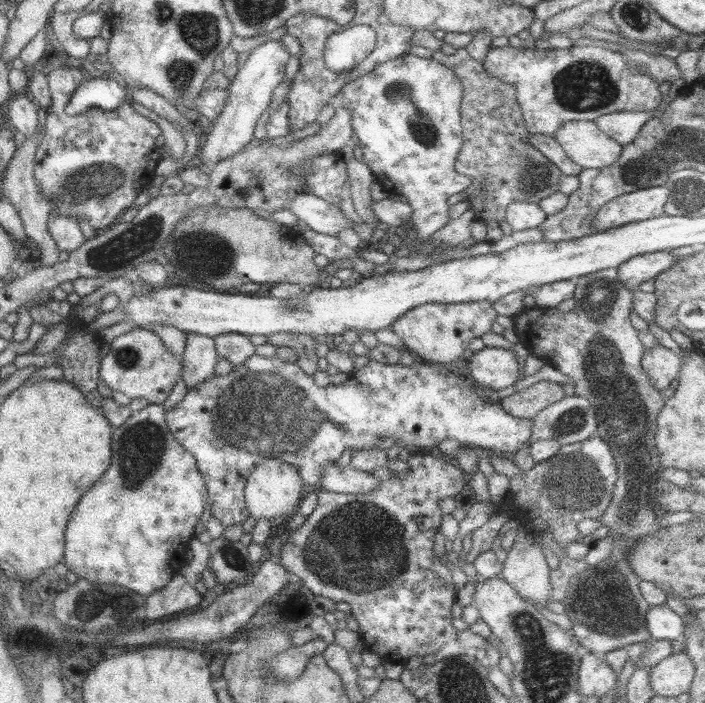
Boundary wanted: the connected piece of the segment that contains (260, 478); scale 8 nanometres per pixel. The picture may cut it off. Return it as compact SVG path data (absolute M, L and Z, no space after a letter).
M266 459L256 463L250 473L248 479L245 480L244 498L245 507L249 512L249 516L260 520L260 518L276 518L276 516L290 517L297 513L300 506L300 500L304 498L301 494L304 480L299 475L299 470L287 461L280 459Z

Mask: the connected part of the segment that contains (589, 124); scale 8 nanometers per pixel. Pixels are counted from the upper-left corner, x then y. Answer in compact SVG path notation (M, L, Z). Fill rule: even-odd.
M594 121L564 123L554 138L566 156L584 169L599 169L614 164L623 147L606 136Z

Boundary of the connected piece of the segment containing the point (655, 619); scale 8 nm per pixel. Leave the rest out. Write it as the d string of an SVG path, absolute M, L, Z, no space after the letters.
M666 603L651 606L646 613L645 623L652 640L670 641L683 638L684 620Z

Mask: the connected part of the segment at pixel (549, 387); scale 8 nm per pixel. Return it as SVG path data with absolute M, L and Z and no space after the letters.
M536 382L530 388L514 392L501 399L500 404L516 418L532 419L541 410L566 396L562 386L552 382Z

